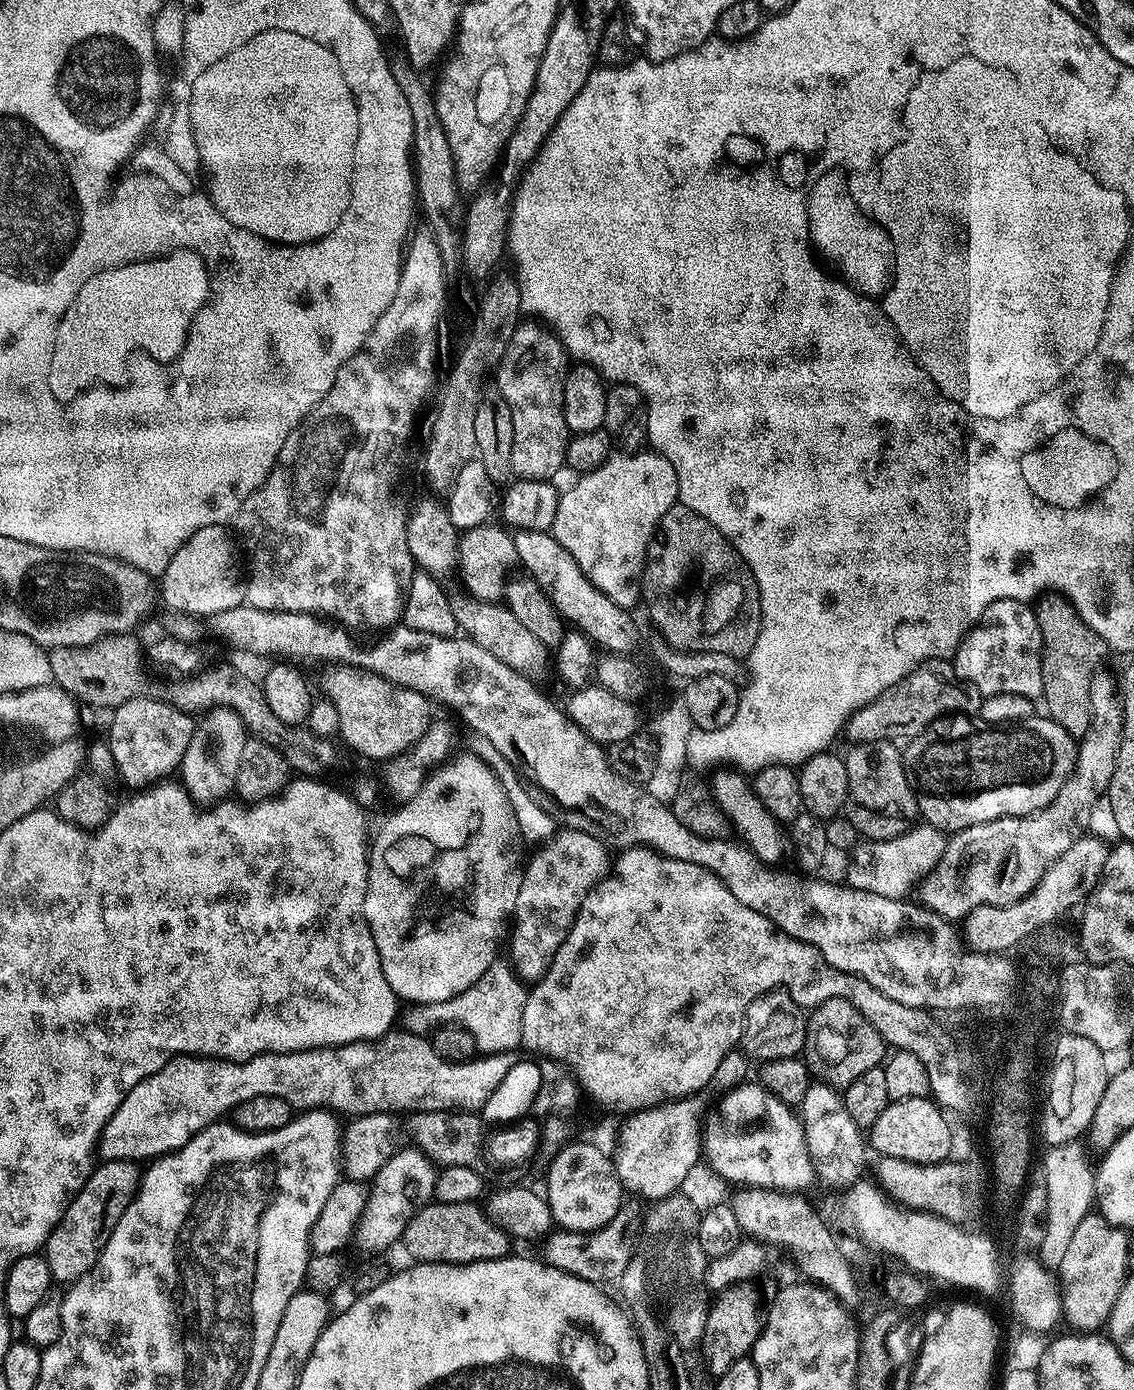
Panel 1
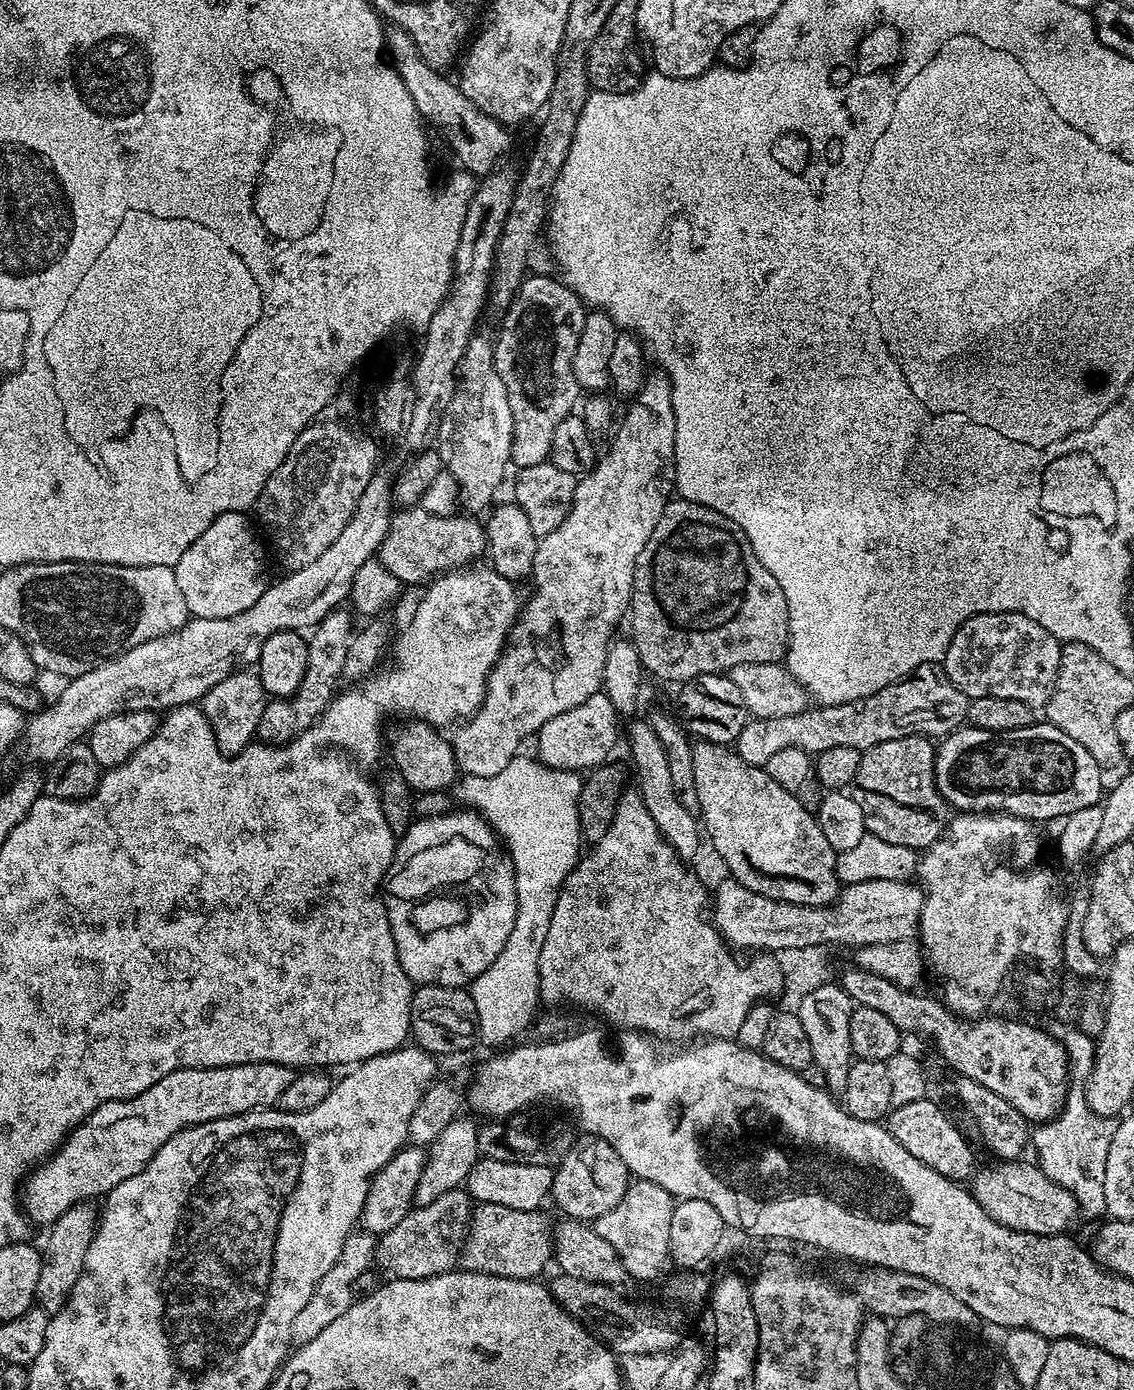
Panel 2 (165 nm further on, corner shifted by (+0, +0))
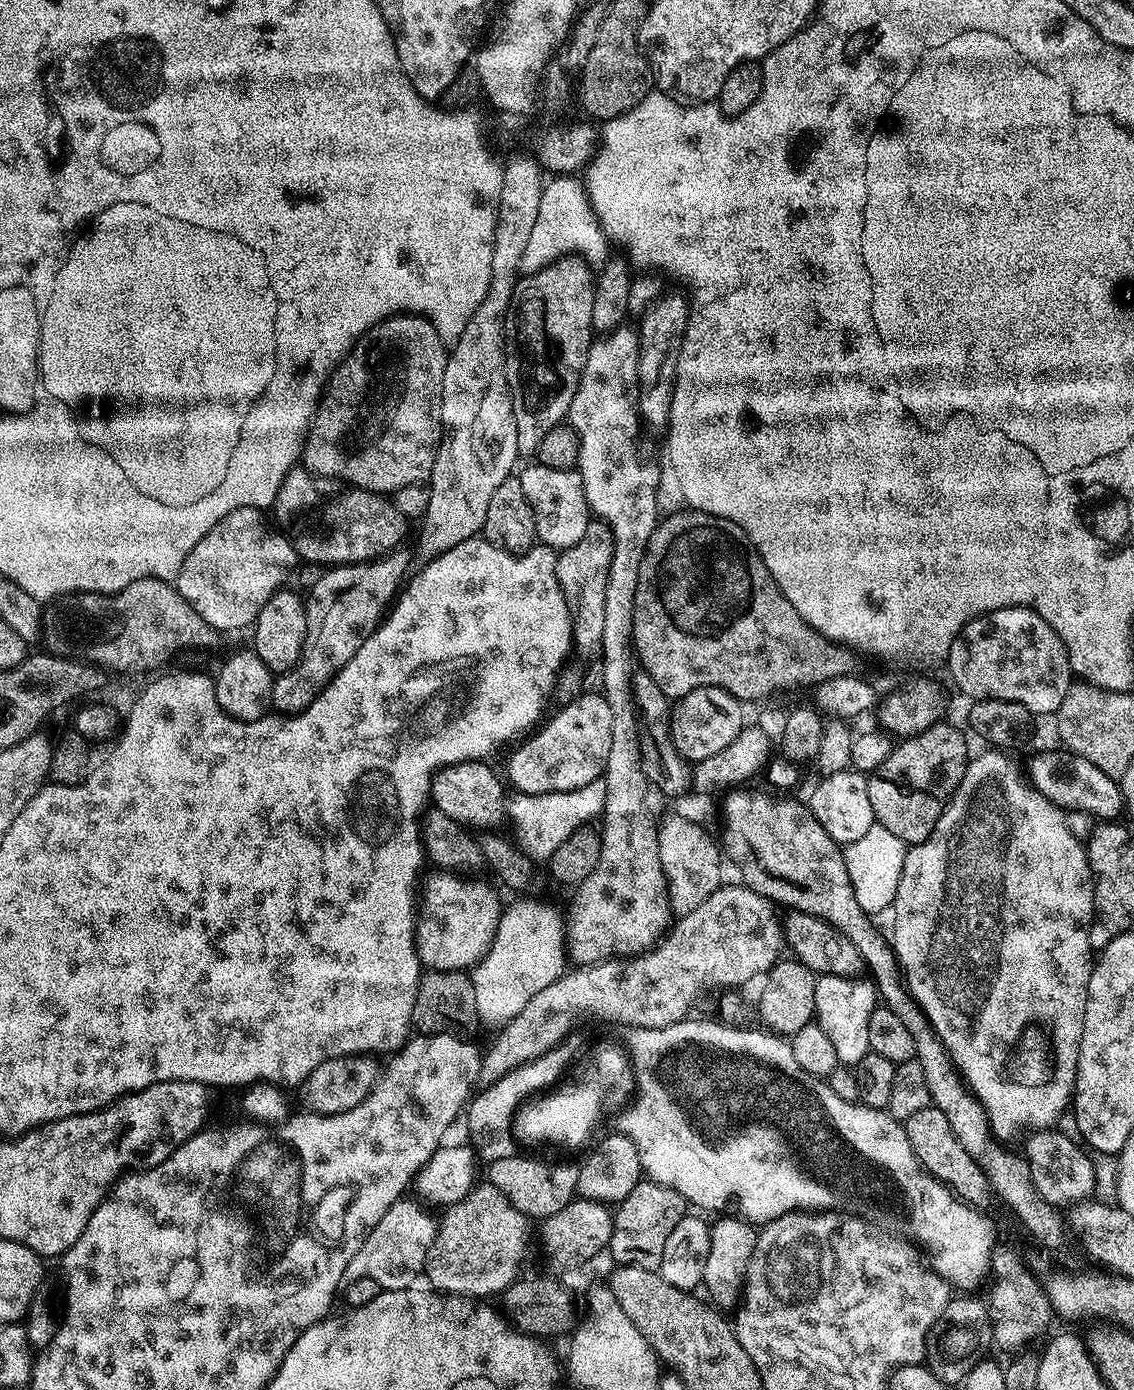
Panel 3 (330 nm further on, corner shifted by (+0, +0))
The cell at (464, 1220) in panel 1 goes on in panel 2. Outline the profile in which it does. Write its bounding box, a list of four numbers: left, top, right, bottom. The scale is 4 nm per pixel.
[462,1204,554,1280]

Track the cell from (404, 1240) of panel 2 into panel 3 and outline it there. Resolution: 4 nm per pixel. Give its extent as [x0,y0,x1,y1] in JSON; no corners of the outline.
[426,1182,533,1298]

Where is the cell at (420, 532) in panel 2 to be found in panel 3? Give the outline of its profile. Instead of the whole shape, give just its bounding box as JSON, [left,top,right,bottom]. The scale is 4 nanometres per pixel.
[291,487,406,566]

